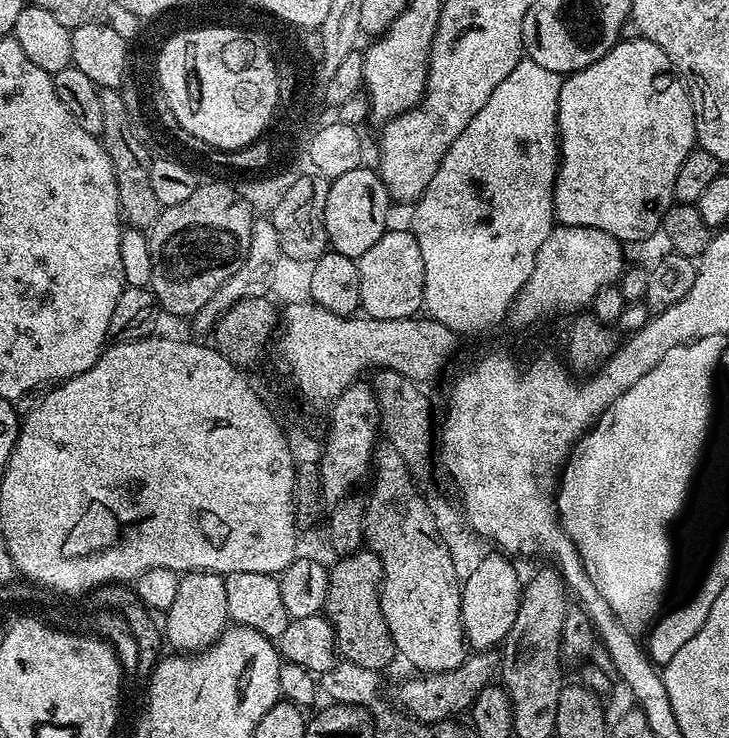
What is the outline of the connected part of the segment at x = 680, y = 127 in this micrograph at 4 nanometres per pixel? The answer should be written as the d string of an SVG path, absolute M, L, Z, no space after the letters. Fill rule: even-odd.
M621 39L598 62L565 75L556 111L558 167L552 191L555 219L560 224L602 230L621 242L644 240L661 231L663 216L674 204L674 178L678 178L682 162L697 147L696 115L684 81L654 42L635 39Z

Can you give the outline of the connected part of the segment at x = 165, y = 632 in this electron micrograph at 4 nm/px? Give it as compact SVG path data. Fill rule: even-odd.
M185 572L178 582L178 595L162 620L162 636L173 653L199 654L229 627L226 582L217 572Z

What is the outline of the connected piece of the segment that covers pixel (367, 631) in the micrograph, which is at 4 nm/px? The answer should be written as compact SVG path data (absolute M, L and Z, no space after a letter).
M371 550L341 555L336 565L328 568L328 589L323 615L332 623L336 651L354 666L379 673L392 659L397 659L396 643L386 626L380 605L380 579L384 576L382 562Z

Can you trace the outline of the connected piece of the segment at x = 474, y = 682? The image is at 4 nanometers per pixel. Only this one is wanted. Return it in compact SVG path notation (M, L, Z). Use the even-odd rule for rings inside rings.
M495 651L475 652L465 655L464 660L454 670L412 674L409 680L404 680L397 686L396 696L401 700L399 703L418 720L447 720L455 717L455 712L467 713L471 709L484 687L497 679L499 667L500 656Z

